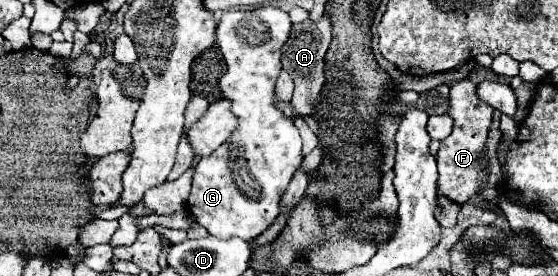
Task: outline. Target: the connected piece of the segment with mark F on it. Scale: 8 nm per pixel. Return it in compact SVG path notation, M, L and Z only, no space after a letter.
M459 80L451 86L449 116L453 118L453 132L441 140L439 148L439 184L437 194L463 206L487 184L489 162L487 162L487 134L493 118L493 108L477 96L477 84L471 80Z

